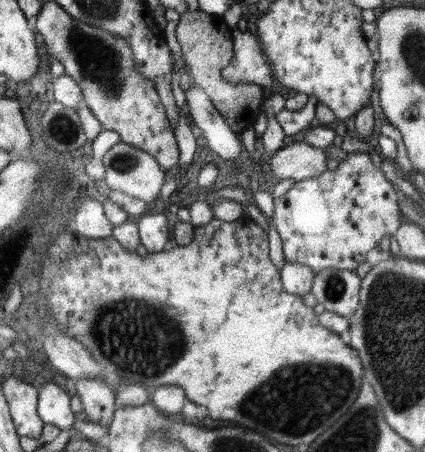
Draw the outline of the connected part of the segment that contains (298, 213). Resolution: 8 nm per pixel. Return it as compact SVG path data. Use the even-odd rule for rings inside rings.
M348 153L346 157L335 170L327 169L318 177L295 181L292 189L274 199L274 215L270 223L281 237L283 257L286 261L308 265L314 273L322 269L356 271L357 266L366 261L366 254L376 248L382 237L386 234L392 237L400 227L401 212L395 189L381 168L376 167L366 153Z

